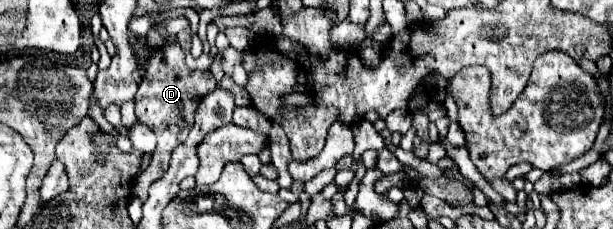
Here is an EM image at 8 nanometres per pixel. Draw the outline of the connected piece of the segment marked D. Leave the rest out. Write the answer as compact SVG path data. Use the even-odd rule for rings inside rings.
M190 30L178 34L178 40L166 40L166 44L160 46L158 50L154 50L154 54L148 60L148 66L142 76L142 82L138 84L138 94L136 94L134 102L136 102L138 122L152 128L152 132L158 136L158 144L156 144L156 150L152 152L150 166L136 178L134 194L142 202L148 196L148 186L154 180L158 180L158 176L162 176L162 172L166 172L172 150L178 144L182 144L182 140L186 140L186 136L190 132L190 124L194 122L194 112L196 112L196 104L192 102L192 98L196 94L206 96L206 92L212 92L216 88L216 78L212 72L208 72L210 62L212 62L212 58L208 54L202 54L198 58L194 58L190 54ZM184 54L186 54L186 64L194 70L190 70L184 64ZM198 70L206 70L206 72L198 72Z

